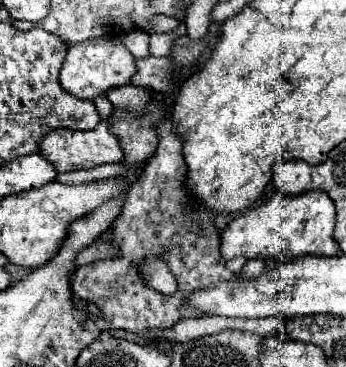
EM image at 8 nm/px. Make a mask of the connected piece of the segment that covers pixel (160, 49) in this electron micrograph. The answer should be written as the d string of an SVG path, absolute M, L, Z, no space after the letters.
M180 22L180 26L168 34L152 34L150 36L150 54L152 56L170 56L174 42L186 34L186 24Z

